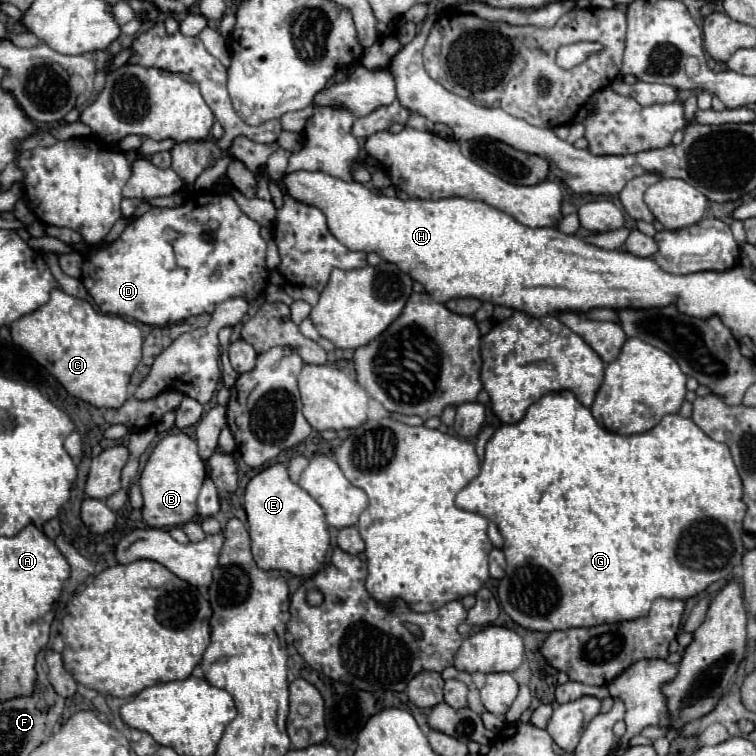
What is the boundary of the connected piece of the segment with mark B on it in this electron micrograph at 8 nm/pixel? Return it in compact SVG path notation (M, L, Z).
M171 433L163 437L151 451L141 473L139 485L143 493L143 519L149 527L175 527L193 519L197 495L205 481L205 463L197 453L197 441L185 433Z

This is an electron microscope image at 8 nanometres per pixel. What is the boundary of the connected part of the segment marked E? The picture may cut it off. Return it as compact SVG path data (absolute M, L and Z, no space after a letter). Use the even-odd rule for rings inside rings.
M275 463L249 481L245 489L245 511L253 559L261 569L287 571L295 577L311 577L321 569L329 549L323 507L289 479L285 465Z

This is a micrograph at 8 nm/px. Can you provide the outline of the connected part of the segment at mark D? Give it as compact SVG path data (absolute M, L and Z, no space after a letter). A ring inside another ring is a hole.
M207 194L204 205L201 205L201 201L198 202L196 205L185 201L183 207L175 209L149 209L135 223L127 225L117 241L85 259L81 281L103 313L129 317L145 325L165 327L179 323L191 315L213 313L213 309L227 299L243 297L251 303L263 293L263 289L267 287L269 271L265 265L267 243L259 235L259 223L249 219L229 195Z

